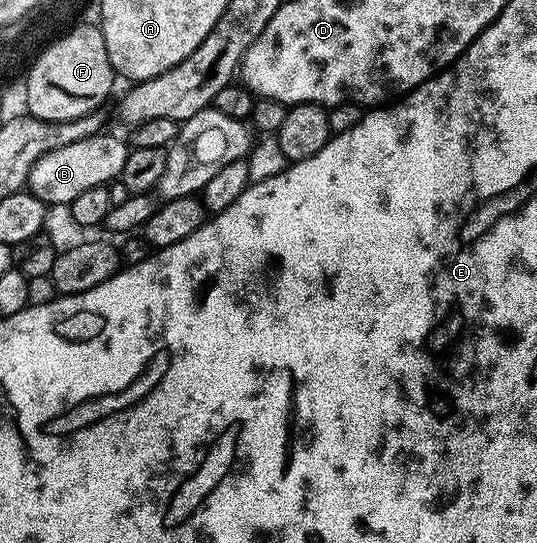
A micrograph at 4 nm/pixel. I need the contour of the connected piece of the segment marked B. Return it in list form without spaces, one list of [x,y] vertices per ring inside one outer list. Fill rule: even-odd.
[[[92,132],[79,142],[65,144],[65,148],[57,148],[53,152],[43,154],[41,160],[33,164],[27,177],[27,186],[30,193],[45,204],[66,207],[73,200],[77,200],[81,192],[116,181],[125,168],[128,149],[128,143],[123,143],[111,134]]]

